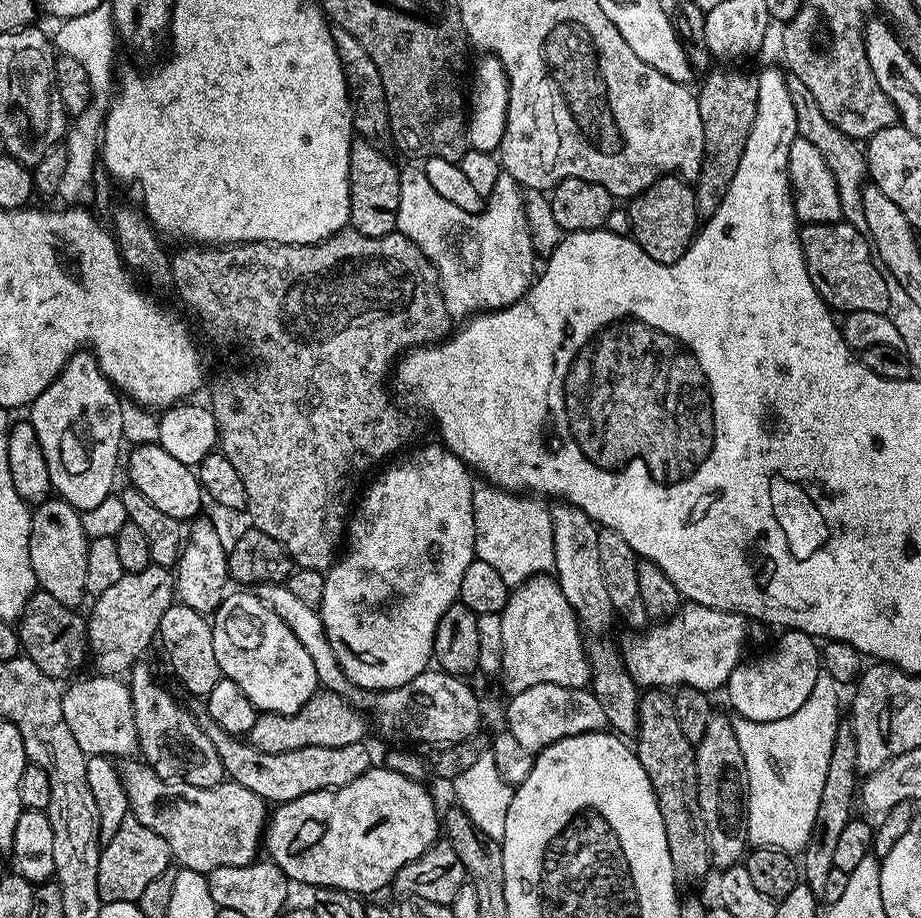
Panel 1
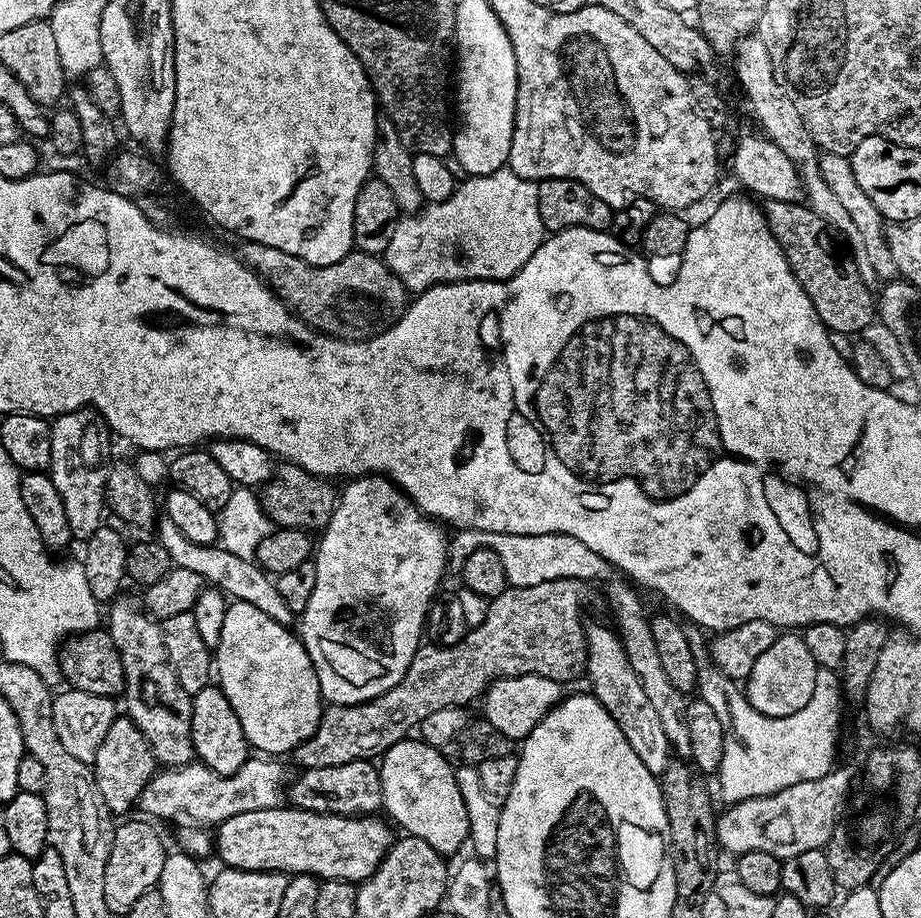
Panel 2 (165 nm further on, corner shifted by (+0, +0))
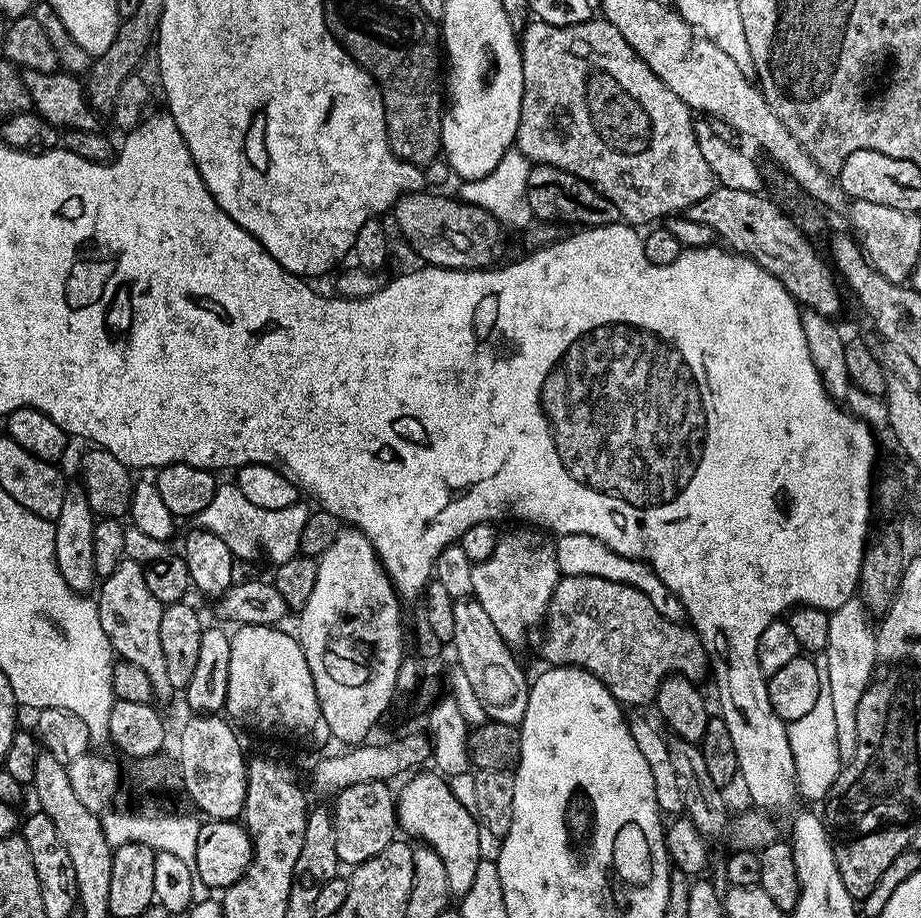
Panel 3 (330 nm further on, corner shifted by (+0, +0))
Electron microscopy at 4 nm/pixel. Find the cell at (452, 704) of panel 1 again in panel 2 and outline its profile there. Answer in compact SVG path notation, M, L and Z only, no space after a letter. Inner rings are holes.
M165 515L159 517L154 536L165 548L166 554L170 554L175 567L194 570L194 574L201 576L211 587L220 589L225 597L250 602L250 606L258 606L258 610L262 610L262 614L270 614L274 622L285 626L293 623L294 614L290 606L282 602L282 594L278 594L275 579L265 572L255 559L238 558L238 554L230 554L230 550L216 544L190 542L190 538L186 538L186 534L182 534L182 530L178 530L178 526L174 526L174 522L170 522L170 518Z

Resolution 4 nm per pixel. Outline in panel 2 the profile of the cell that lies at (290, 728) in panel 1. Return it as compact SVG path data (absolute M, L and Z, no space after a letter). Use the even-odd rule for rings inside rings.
M558 578L557 580L547 580L538 582L538 586L522 586L521 588L507 587L502 594L495 596L488 601L488 613L485 621L480 626L467 629L463 638L456 644L433 644L431 642L421 643L420 649L414 654L406 674L390 690L386 690L378 698L367 700L364 704L334 704L325 707L320 714L320 725L290 753L290 760L297 764L297 769L317 768L318 766L342 766L342 762L354 762L355 760L372 760L379 757L388 747L394 746L399 740L403 740L413 730L419 729L420 723L429 715L434 714L434 710L446 710L447 708L464 708L471 700L479 701L483 697L489 683L506 676L541 676L555 680L557 685L564 686L571 680L576 680L585 675L588 666L588 647L586 646L586 619L584 620L584 603L588 600L589 585L583 580L574 578Z

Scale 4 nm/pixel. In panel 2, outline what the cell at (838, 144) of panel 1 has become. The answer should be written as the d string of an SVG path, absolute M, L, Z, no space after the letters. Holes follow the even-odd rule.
M758 34L743 36L741 40L736 41L735 56L736 80L740 83L740 88L744 91L744 96L748 99L757 122L760 123L759 131L772 140L774 146L778 146L778 150L782 150L782 154L790 158L790 162L796 164L800 180L804 183L804 196L808 207L814 210L814 214L818 214L833 226L850 225L850 214L846 214L842 202L838 202L838 198L822 178L820 156L815 142L812 141L810 130L806 130L794 102L790 102L782 86L774 82L774 66L770 66L770 54L766 54L766 42L762 42Z

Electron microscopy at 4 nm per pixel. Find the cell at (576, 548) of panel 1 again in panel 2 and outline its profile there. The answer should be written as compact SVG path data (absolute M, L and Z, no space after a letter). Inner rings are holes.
M589 623L586 628L586 680L592 683L591 695L608 711L610 718L618 722L618 730L626 734L626 742L630 742L630 750L638 754L642 766L646 766L650 774L660 777L670 759L666 730L662 730L662 722L658 722L658 714L654 714L654 706L650 706L646 690L642 690L642 682L638 682L638 674L634 674L634 666L630 666L630 658L626 658L626 650L619 636L605 624Z

